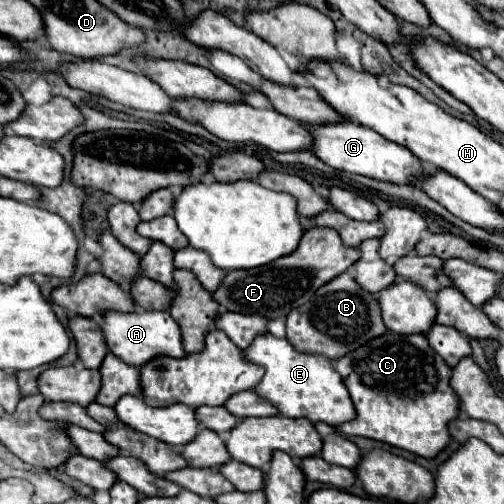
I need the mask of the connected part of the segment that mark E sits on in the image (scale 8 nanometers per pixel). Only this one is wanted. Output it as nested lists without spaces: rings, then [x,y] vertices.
[[[270,332],[258,334],[250,348],[242,350],[242,356],[264,368],[264,376],[254,386],[254,392],[278,408],[278,414],[288,418],[308,418],[310,422],[326,422],[330,426],[340,426],[342,422],[354,418],[356,412],[350,394],[326,356],[296,352],[288,340],[276,338]]]

